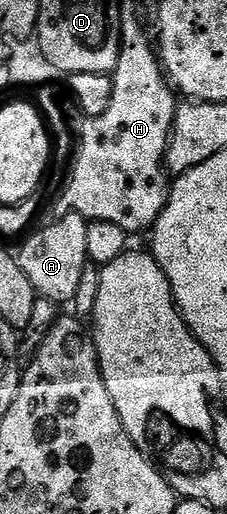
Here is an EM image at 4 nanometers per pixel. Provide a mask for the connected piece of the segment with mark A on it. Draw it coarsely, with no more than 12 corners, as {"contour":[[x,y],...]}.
{"contour":[[73,210],[17,252],[36,293],[74,301],[88,221]]}

